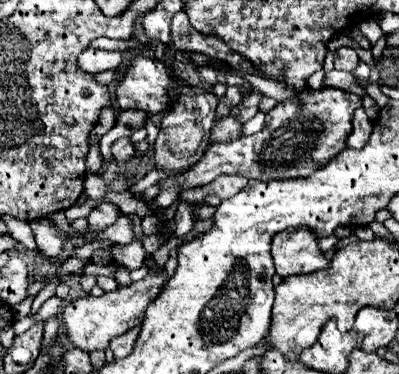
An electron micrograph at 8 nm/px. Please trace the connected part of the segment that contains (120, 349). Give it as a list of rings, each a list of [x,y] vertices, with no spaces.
[[[140,326],[128,330],[126,334],[114,338],[114,340],[110,342],[110,350],[114,352],[114,358],[124,358],[124,356],[128,356],[128,354],[132,352],[132,346],[134,346],[134,342],[136,342],[136,338],[138,338],[138,332],[140,332]]]

